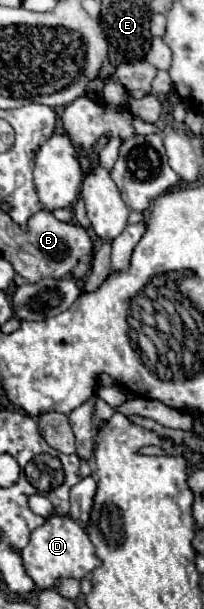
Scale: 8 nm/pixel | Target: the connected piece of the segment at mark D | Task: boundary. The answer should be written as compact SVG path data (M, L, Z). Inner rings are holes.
M50 516L44 526L36 528L32 532L30 544L22 550L22 560L26 566L26 572L34 578L36 586L40 590L54 588L58 578L84 578L88 576L94 568L100 566L100 558L94 552L94 546L84 532L84 528L72 520L70 516Z

